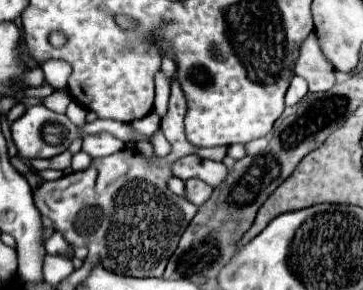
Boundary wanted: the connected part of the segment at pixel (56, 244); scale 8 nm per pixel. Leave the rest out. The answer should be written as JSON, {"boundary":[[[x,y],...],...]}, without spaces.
{"boundary":[[[54,231],[54,233],[52,233],[48,239],[46,239],[46,251],[48,251],[50,255],[56,255],[56,253],[60,253],[60,255],[74,257],[74,253],[72,253],[70,245],[64,241],[62,233],[58,233],[58,231]]]}

